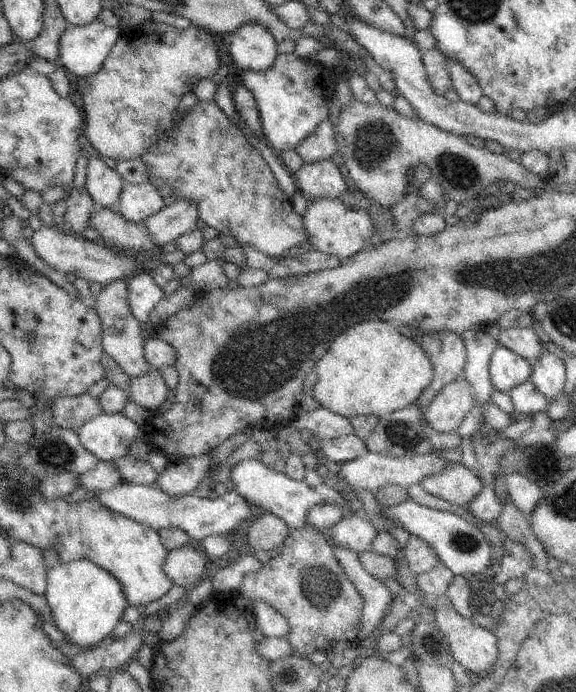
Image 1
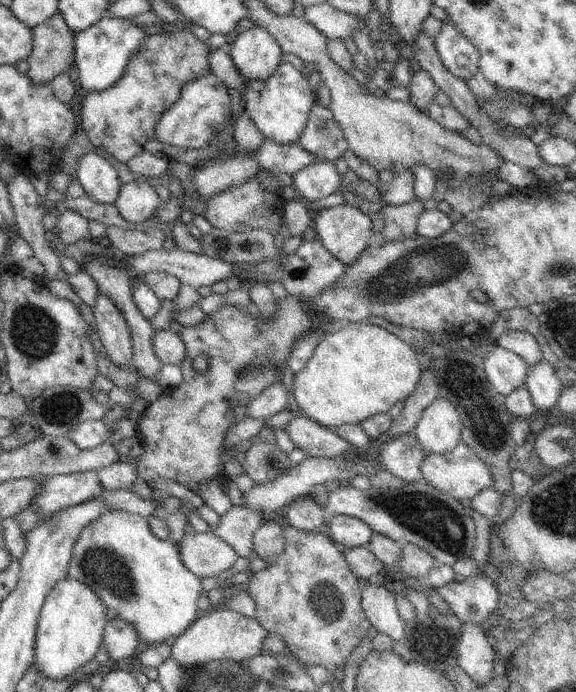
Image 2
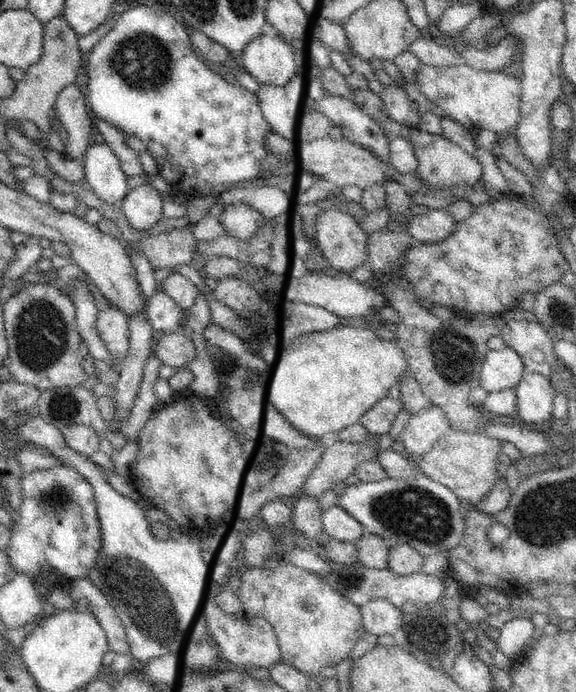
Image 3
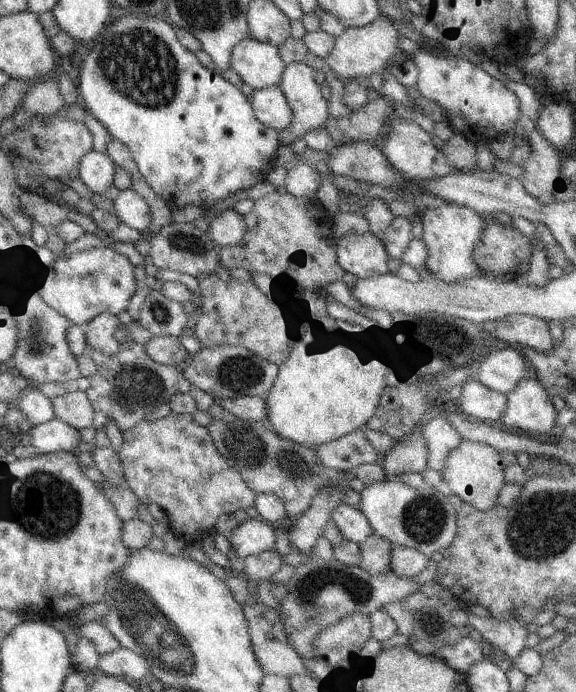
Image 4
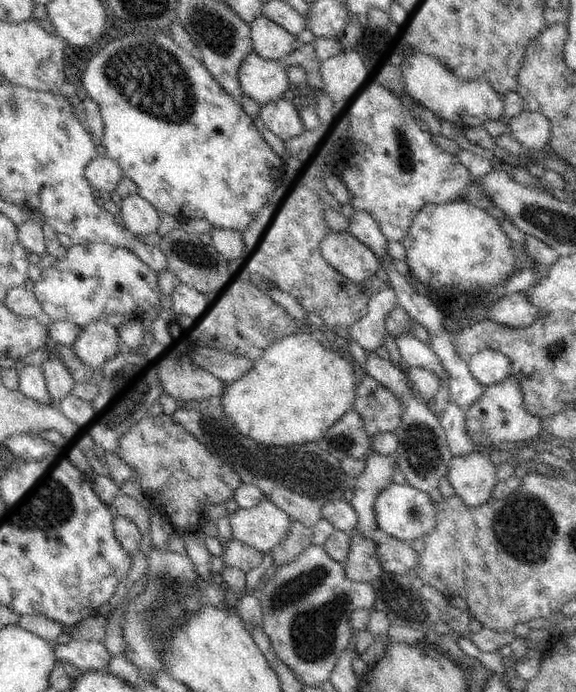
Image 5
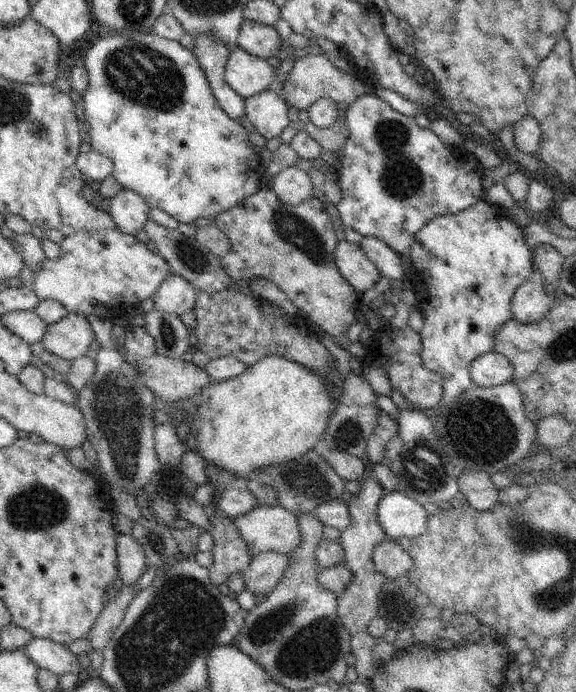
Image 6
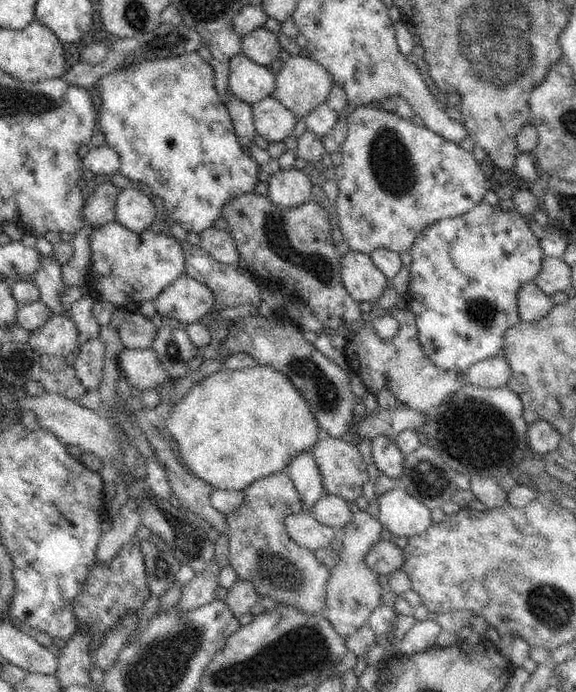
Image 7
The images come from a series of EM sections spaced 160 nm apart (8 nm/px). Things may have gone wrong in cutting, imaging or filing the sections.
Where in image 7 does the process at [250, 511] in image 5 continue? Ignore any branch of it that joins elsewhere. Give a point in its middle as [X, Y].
[307, 532]

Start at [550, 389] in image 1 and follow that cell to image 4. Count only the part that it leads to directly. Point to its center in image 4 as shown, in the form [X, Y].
[529, 410]

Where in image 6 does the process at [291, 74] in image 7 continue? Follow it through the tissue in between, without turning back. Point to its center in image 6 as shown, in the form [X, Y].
[314, 76]

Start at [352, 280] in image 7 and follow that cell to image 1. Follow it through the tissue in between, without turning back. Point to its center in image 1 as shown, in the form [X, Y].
[334, 227]

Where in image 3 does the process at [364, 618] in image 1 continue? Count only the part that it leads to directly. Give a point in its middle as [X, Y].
[380, 617]

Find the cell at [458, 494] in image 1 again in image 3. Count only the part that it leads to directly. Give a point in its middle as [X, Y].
[466, 462]

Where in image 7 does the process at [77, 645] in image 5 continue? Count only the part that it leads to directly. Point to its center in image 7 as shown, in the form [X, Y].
[25, 652]

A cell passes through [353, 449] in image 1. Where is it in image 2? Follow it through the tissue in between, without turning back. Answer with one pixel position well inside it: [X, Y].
[317, 441]

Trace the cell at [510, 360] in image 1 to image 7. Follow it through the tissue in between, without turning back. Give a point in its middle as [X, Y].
[493, 372]

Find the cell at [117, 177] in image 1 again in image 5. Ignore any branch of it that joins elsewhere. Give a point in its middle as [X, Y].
[103, 173]

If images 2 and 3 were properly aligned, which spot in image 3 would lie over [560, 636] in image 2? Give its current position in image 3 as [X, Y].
[558, 635]

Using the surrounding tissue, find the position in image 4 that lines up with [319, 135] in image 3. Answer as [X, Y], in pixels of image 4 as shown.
[334, 138]

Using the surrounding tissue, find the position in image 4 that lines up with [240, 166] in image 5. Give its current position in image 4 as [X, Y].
[230, 158]

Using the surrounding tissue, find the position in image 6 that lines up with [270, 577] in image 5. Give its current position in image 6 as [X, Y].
[275, 581]

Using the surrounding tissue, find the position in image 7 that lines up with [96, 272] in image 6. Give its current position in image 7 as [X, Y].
[100, 270]

